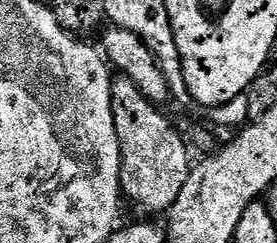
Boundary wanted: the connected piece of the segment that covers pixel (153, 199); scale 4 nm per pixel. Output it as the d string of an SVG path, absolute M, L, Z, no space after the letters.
M120 75L111 81L111 105L113 106L113 126L117 126L117 138L121 150L121 170L119 171L119 186L121 196L139 212L144 212L144 217L159 218L170 213L172 206L177 202L177 194L185 190L185 182L189 178L193 167L193 160L187 157L187 144L183 141L178 130L171 125L169 117L163 113L164 109L155 104L128 76Z

